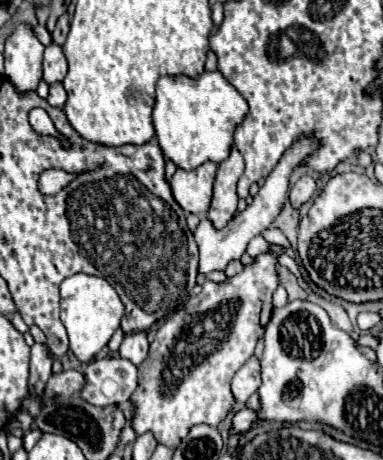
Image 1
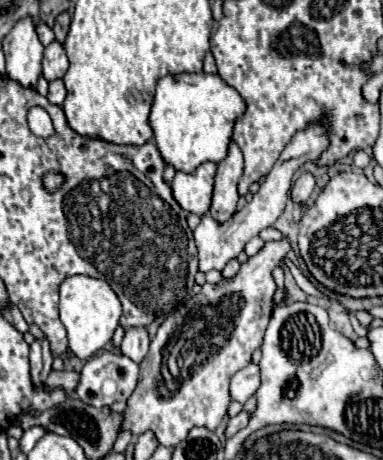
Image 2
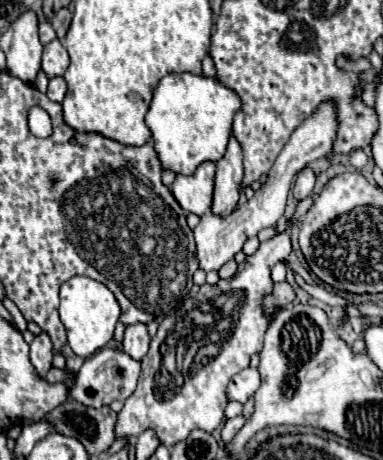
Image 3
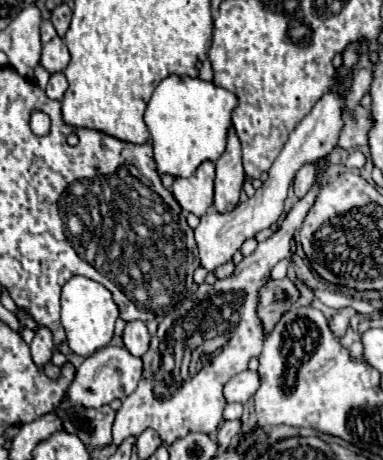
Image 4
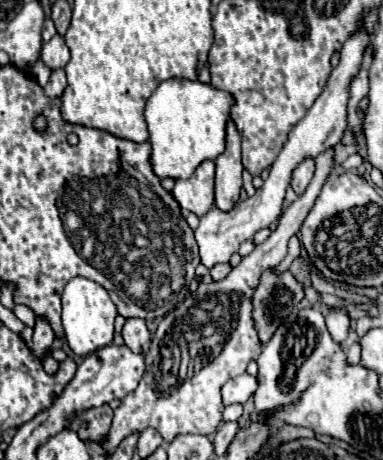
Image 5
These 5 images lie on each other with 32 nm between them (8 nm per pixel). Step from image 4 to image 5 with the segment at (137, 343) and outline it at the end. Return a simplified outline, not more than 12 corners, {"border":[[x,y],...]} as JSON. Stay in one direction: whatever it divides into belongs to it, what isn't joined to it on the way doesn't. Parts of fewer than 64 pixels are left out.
{"border":[[140,318],[126,320],[124,344],[142,354],[150,344],[150,332]]}

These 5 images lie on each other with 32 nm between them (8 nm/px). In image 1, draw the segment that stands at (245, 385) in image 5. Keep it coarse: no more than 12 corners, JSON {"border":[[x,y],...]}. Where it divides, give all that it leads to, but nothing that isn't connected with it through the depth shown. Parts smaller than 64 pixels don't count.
{"border":[[250,356],[232,378],[232,394],[246,402],[260,388],[260,362]]}

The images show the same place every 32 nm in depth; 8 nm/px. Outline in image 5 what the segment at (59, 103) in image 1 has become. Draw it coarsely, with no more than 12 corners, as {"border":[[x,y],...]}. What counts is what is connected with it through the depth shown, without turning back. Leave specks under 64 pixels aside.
{"border":[[54,70],[44,92],[60,98],[66,86],[64,70]]}

